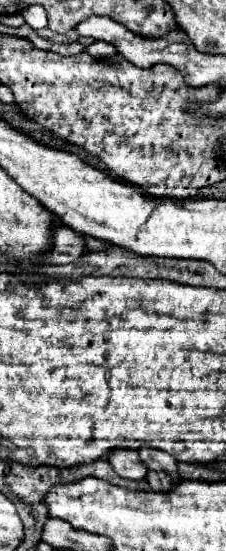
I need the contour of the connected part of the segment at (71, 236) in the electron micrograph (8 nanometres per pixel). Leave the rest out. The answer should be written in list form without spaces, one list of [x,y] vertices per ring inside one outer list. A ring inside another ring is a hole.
[[[55,228],[53,230],[53,252],[49,252],[49,256],[45,254],[45,262],[47,264],[71,264],[77,262],[77,258],[81,258],[83,254],[87,254],[87,244],[83,240],[81,234],[77,234],[71,228]]]

